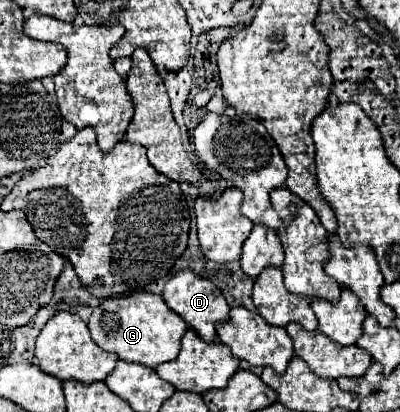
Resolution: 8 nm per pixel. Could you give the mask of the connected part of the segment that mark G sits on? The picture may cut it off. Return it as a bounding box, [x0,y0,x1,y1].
[88,292,188,368]

